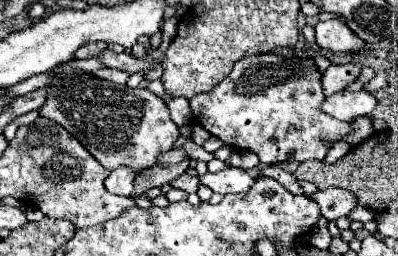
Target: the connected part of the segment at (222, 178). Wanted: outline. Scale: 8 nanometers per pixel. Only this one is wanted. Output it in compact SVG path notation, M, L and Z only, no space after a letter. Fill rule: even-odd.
M225 168L221 172L207 172L205 176L199 178L205 186L209 186L213 192L219 194L241 194L241 192L249 192L255 178L251 178L245 170L241 168Z

